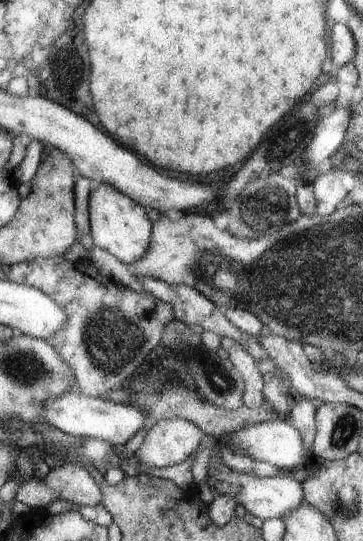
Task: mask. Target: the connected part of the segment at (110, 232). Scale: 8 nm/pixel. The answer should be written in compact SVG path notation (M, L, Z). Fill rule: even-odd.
M98 183L91 191L87 200L89 225L87 233L92 238L93 246L98 246L112 254L116 260L128 266L133 260L144 256L147 251L151 231L151 220L146 217L146 209L113 186Z

